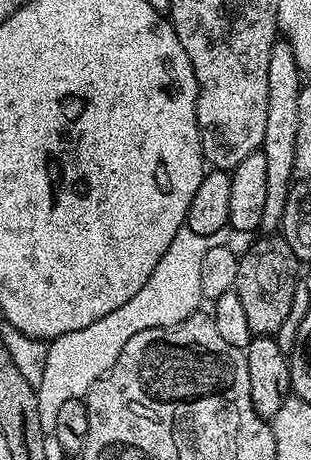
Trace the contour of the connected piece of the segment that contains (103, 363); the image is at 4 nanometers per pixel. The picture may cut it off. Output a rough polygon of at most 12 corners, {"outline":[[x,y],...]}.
{"outline":[[182,227],[111,315],[54,337],[35,386],[46,431],[139,331],[202,308],[203,258],[224,232]]}

